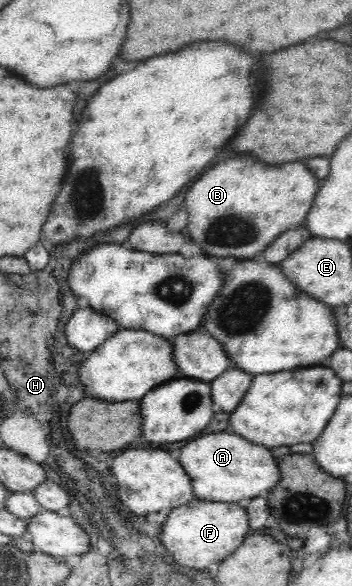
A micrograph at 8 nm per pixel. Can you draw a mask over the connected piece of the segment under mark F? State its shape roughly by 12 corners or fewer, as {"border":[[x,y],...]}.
{"border":[[193,498],[167,514],[177,564],[215,568],[248,532],[243,504]]}

